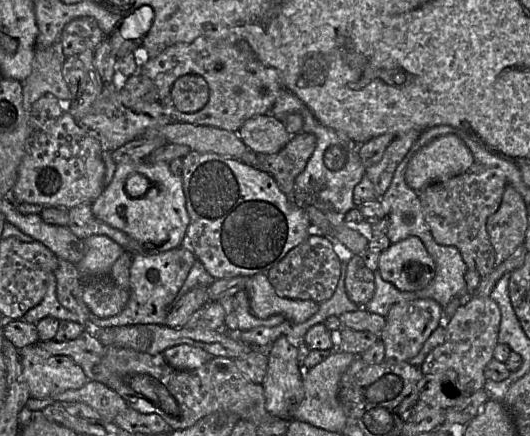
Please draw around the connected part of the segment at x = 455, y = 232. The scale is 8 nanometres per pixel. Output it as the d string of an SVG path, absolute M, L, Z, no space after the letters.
M474 163L465 173L433 183L418 192L425 221L434 240L440 245L456 247L467 269L475 271L481 278L496 267L486 222L500 207L506 185L507 180L501 170Z

